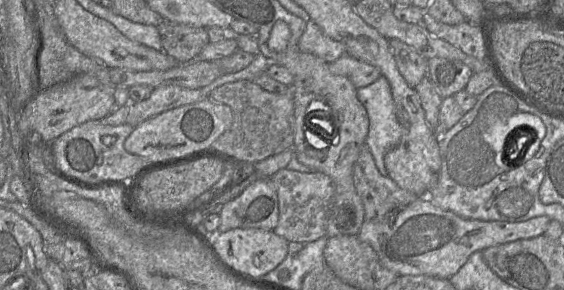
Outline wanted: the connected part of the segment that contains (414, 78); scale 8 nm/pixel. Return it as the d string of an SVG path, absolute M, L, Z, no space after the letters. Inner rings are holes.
M389 40L397 68L406 82L415 88L427 76L427 60L400 40Z

